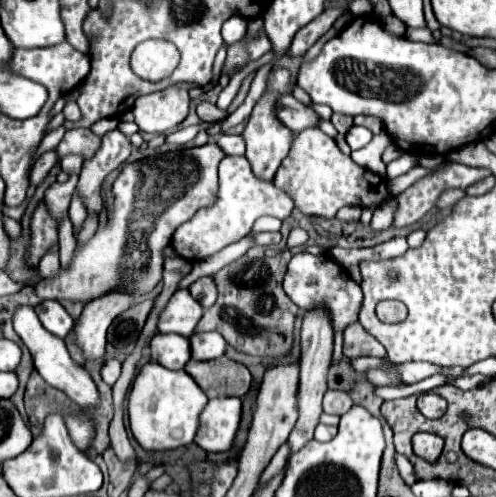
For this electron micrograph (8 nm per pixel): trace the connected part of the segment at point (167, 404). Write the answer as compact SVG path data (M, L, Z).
M150 360L144 364L128 392L130 430L144 450L170 450L186 446L198 430L198 416L204 410L208 396L184 370L168 370Z

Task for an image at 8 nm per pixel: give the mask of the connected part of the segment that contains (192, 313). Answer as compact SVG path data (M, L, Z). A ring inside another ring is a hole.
M178 288L160 314L158 332L174 332L188 338L202 318L202 312L204 308L190 296L190 292Z

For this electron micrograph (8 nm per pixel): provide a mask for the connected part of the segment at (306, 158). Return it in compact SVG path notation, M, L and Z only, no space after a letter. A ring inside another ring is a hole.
M308 128L308 130L302 130L300 134L296 134L296 138L294 138L294 142L292 142L292 150L290 150L290 154L288 154L288 158L284 158L284 162L282 162L282 166L278 168L278 172L276 172L276 178L274 178L274 186L276 188L280 188L280 190L286 190L286 194L294 200L294 206L304 214L304 216L322 216L322 218L334 218L336 216L336 212L342 208L342 206L360 206L360 208L364 208L364 206L376 206L382 205L385 202L386 198L381 197L380 193L380 184L383 181L383 186L385 185L384 179L378 174L374 174L374 172L370 172L370 170L366 170L366 168L360 168L350 156L346 156L346 154L342 154L340 152L340 148L336 146L336 142L330 138L330 136L326 136L324 132L320 132L318 128Z

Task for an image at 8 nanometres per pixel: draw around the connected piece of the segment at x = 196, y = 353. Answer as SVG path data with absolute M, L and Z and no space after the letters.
M194 332L190 336L190 350L192 350L192 358L194 360L214 360L220 358L224 354L226 342L220 334L216 332Z

